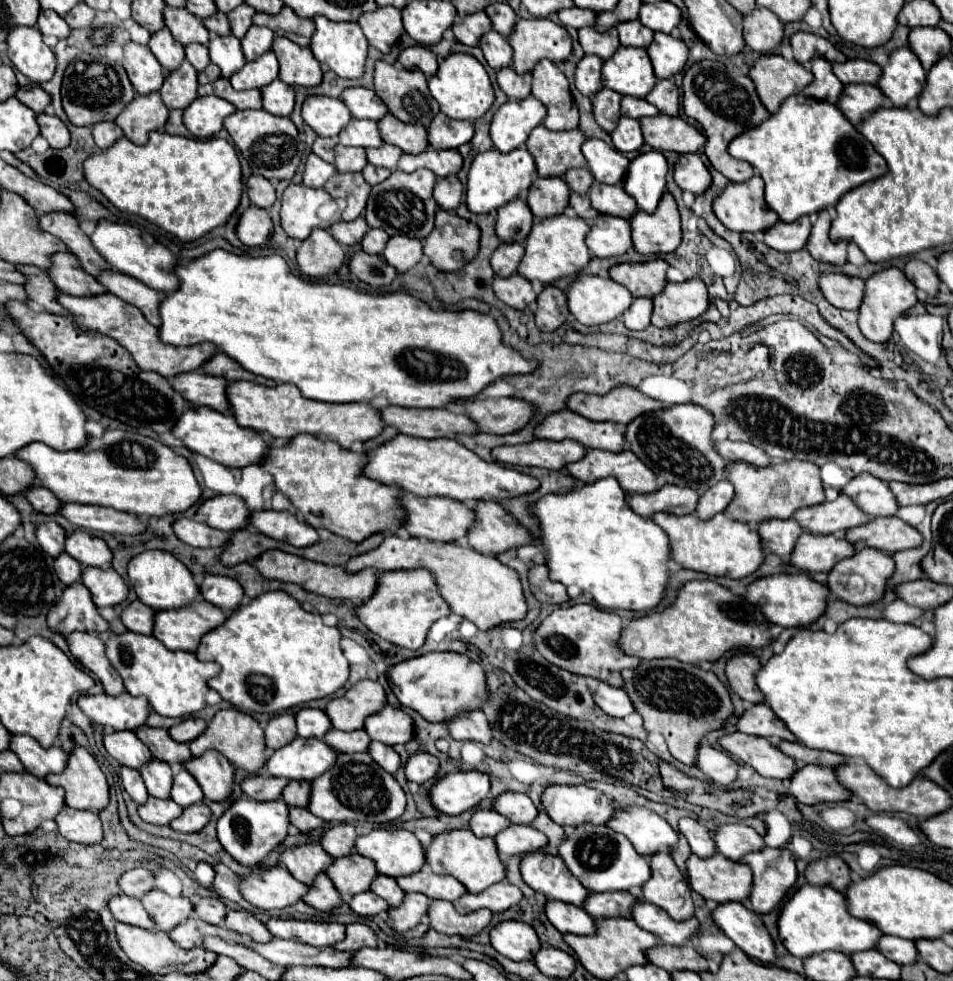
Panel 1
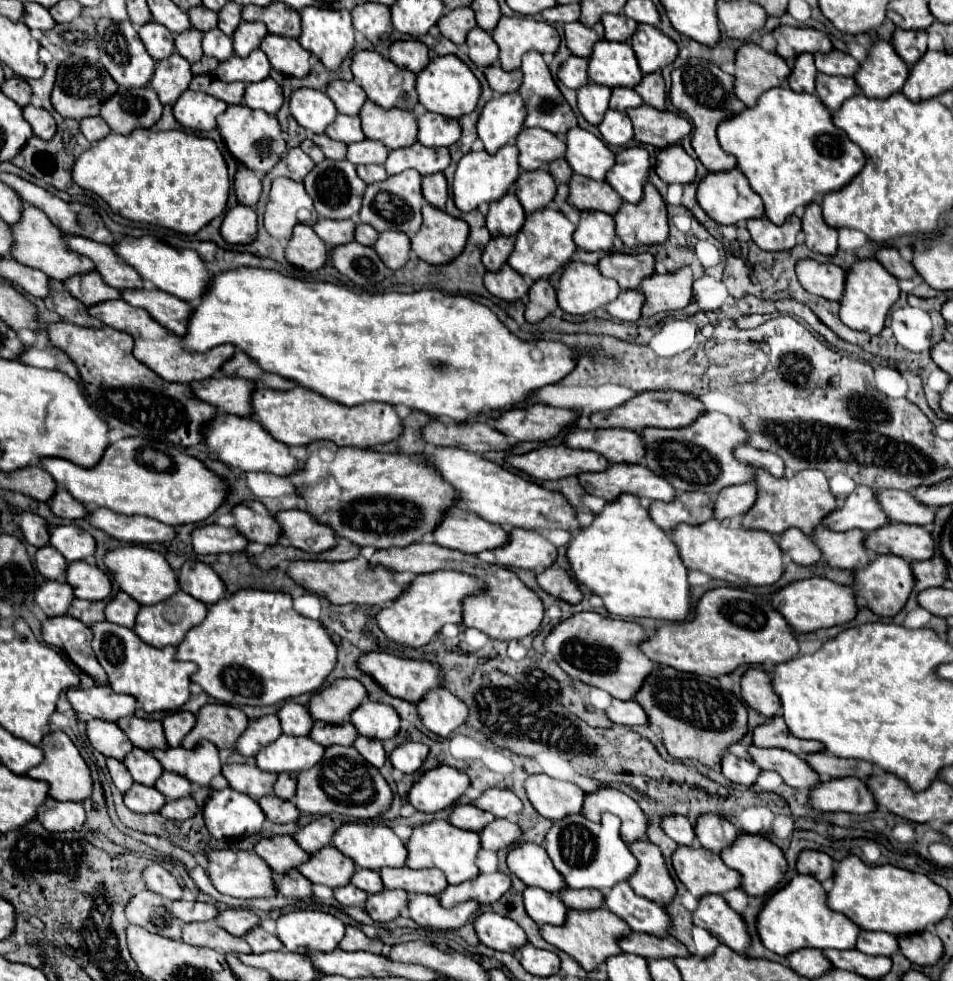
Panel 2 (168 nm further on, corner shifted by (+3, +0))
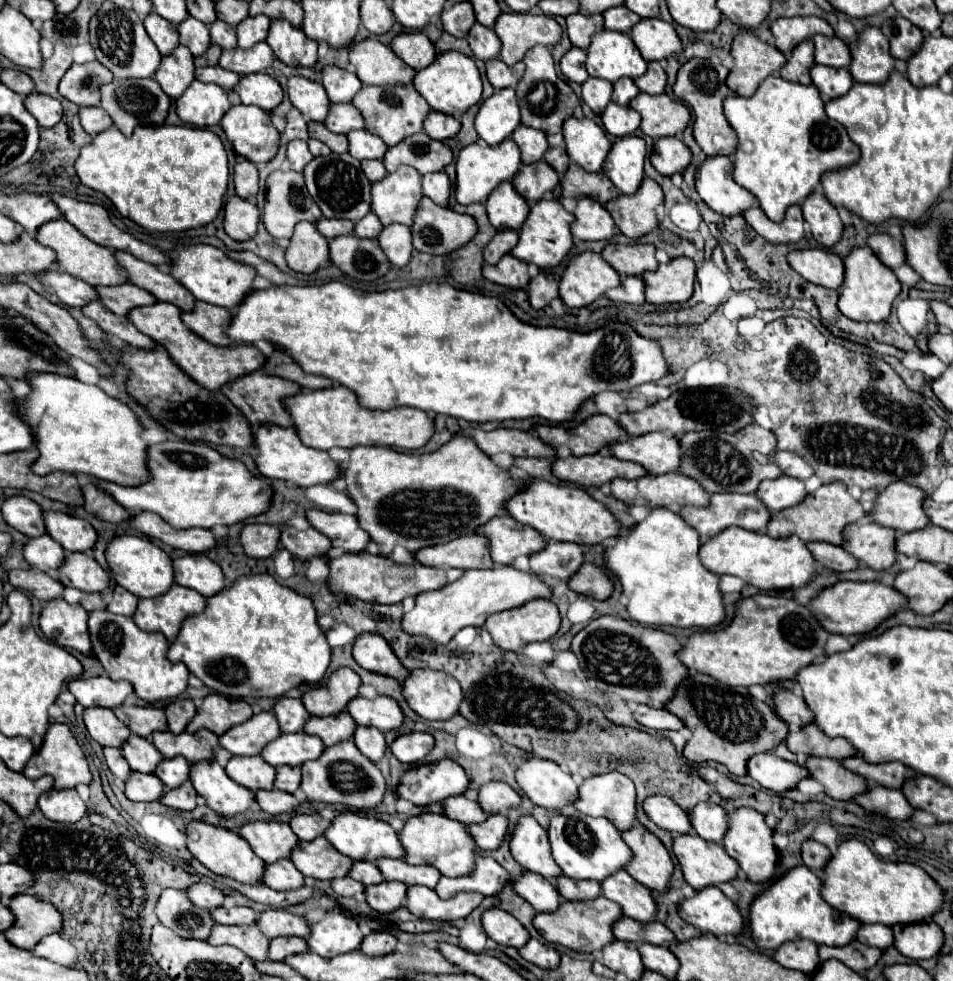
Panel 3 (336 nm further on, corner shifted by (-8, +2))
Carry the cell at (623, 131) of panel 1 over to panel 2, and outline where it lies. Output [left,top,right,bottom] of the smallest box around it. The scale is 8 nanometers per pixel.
[598,110,634,146]

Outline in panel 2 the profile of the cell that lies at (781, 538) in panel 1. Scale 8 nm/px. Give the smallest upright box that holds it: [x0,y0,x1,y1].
[780,528,822,566]

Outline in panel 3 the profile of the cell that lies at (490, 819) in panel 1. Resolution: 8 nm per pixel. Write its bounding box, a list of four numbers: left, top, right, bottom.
[445,796,487,826]

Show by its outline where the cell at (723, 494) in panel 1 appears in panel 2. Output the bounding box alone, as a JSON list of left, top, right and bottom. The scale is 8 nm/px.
[714,482,758,520]

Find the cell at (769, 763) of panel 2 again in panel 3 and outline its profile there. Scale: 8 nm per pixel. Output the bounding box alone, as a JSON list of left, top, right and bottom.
[801,756,867,800]

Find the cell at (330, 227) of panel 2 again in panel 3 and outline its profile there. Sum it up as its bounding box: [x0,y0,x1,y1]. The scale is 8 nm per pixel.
[317,218,355,238]

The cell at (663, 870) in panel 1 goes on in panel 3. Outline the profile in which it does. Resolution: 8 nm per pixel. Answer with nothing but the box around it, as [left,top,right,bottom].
[623,826,675,892]

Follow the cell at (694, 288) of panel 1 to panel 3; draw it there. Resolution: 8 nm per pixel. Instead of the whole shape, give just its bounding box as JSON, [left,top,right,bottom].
[645,258,697,304]

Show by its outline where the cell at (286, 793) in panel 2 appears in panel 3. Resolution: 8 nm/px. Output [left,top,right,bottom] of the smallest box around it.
[275,766,301,794]

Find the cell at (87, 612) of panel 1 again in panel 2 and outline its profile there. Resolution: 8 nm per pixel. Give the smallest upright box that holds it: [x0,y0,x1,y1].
[34,580,74,616]

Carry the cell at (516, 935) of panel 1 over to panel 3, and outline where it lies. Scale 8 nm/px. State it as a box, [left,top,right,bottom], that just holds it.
[483,908,529,948]

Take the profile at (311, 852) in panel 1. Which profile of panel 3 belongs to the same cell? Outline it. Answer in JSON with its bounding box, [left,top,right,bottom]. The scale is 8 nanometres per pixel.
[239,822,301,864]

